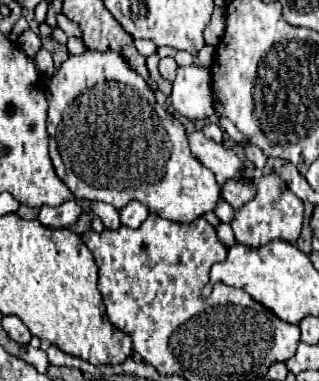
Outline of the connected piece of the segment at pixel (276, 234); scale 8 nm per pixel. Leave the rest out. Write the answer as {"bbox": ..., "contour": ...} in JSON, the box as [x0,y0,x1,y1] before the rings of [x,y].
{"bbox":[231,174,303,248],"contour":[[[265,174],[261,178],[253,178],[253,182],[257,186],[255,198],[247,202],[243,208],[239,208],[231,222],[237,242],[245,246],[253,246],[253,248],[263,246],[269,240],[295,242],[301,234],[303,202],[291,190],[283,190],[283,180],[277,174]]]}

